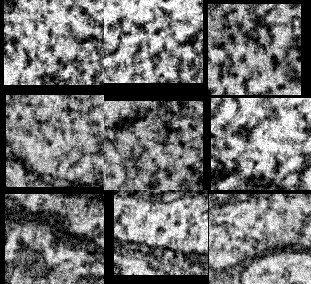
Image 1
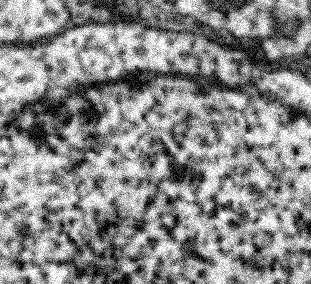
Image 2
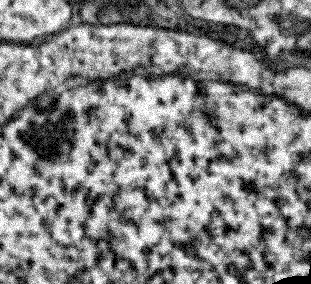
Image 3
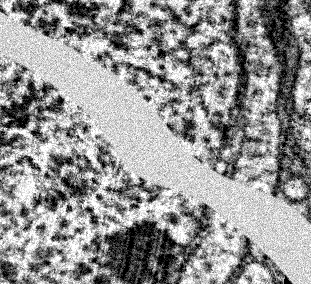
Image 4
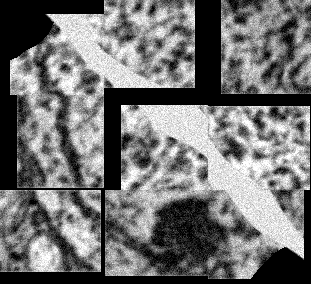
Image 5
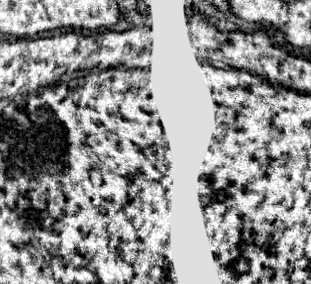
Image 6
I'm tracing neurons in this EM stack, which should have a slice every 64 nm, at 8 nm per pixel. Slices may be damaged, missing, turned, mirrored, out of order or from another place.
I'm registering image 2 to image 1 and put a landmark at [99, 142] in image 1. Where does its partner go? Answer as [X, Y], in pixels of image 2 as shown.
[218, 136]

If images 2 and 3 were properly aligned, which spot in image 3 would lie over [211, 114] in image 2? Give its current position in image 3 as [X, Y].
[211, 114]

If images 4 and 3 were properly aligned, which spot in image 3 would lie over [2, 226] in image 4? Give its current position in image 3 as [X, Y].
[66, 271]

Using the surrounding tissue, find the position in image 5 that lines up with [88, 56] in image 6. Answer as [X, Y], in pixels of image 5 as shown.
[85, 228]

